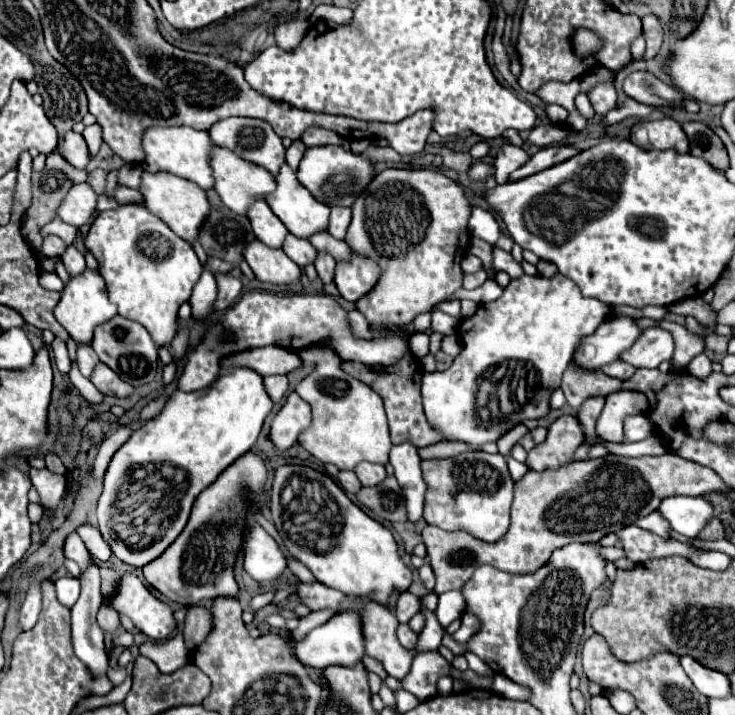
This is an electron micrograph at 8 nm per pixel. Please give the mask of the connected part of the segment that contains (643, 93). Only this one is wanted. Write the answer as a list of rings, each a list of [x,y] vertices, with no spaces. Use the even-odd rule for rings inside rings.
[[[633,71],[623,81],[623,91],[639,103],[647,103],[655,107],[677,105],[683,99],[681,93],[677,93],[673,87],[669,87],[649,71]]]

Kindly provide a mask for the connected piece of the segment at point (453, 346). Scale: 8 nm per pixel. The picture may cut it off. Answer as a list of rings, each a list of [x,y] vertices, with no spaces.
[[[449,335],[449,337],[443,337],[443,341],[441,341],[441,351],[445,351],[447,355],[451,355],[451,357],[455,357],[457,353],[459,353],[459,349],[461,349],[461,341],[459,341],[459,335]]]

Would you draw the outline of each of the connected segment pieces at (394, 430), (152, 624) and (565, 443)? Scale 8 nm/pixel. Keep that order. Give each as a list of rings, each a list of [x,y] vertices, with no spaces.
[[[407,359],[407,363],[399,363],[399,367],[363,367],[363,363],[347,363],[343,361],[343,369],[351,373],[351,377],[363,381],[365,385],[373,387],[385,403],[387,419],[389,419],[389,429],[391,429],[391,439],[393,443],[403,443],[411,441],[417,447],[427,447],[435,441],[441,441],[441,435],[435,433],[421,407],[421,395],[419,395],[419,385],[421,385],[421,367],[415,359]]]
[[[133,571],[123,573],[117,579],[115,595],[103,597],[103,601],[111,603],[117,613],[127,615],[133,625],[151,641],[161,643],[177,629],[173,609],[157,599]]]
[[[561,415],[547,433],[547,439],[529,451],[527,467],[533,471],[559,469],[573,461],[577,447],[583,443],[581,423],[573,415]]]

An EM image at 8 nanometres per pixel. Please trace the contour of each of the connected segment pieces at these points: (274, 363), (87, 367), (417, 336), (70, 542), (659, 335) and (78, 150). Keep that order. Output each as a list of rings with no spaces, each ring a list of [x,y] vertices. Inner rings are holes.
[[[267,345],[267,347],[255,347],[255,349],[229,355],[221,359],[221,365],[247,367],[259,373],[261,377],[267,377],[267,375],[287,375],[289,371],[301,365],[301,359],[297,357],[295,351],[277,347],[277,345]]]
[[[77,347],[77,361],[79,361],[79,369],[83,377],[91,377],[95,365],[99,363],[99,357],[95,355],[91,347]]]
[[[413,333],[409,343],[411,343],[411,351],[417,359],[421,359],[429,353],[429,335],[427,333]]]
[[[77,533],[67,535],[65,545],[63,545],[63,553],[65,553],[65,557],[67,557],[67,559],[77,561],[81,569],[85,567],[87,559],[89,559],[89,551],[87,551],[87,547],[85,547],[84,542]]]
[[[649,327],[649,329],[643,329],[639,339],[633,343],[629,351],[621,355],[621,359],[631,363],[637,369],[639,367],[655,369],[659,367],[659,363],[671,361],[673,351],[675,351],[673,335],[661,327]]]
[[[69,131],[65,135],[62,146],[57,147],[56,151],[77,169],[85,169],[87,163],[91,161],[91,155],[89,155],[89,149],[87,149],[83,135],[75,131]]]

